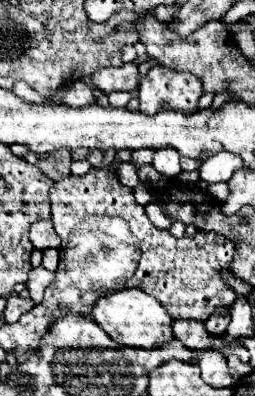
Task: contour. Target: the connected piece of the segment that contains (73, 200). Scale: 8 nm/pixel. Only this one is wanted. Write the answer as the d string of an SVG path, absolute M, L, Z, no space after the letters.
M93 168L83 176L69 174L63 180L55 182L51 188L51 206L51 220L59 238L67 236L71 228L83 224L83 218L87 216L123 218L129 224L129 230L135 236L141 252L139 268L125 282L125 288L138 288L147 294L153 294L155 300L159 300L163 308L167 308L167 314L173 320L187 318L205 322L211 316L211 312L231 312L237 294L231 288L227 288L219 276L219 270L231 264L235 252L233 242L225 236L213 232L197 232L195 238L173 238L167 230L155 228L149 222L145 208L135 204L133 189L123 186L117 180L117 174L109 174L109 168Z

